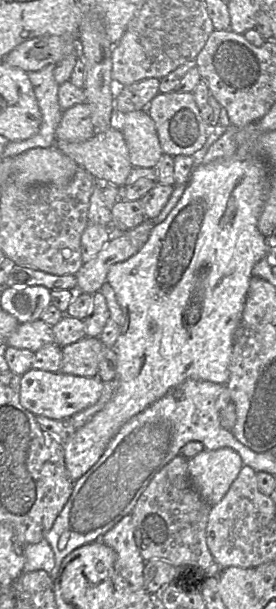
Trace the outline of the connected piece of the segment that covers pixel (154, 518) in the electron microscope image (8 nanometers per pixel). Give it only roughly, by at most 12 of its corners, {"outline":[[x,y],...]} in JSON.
{"outline":[[173,458],[132,510],[145,561],[217,577],[211,506]]}

